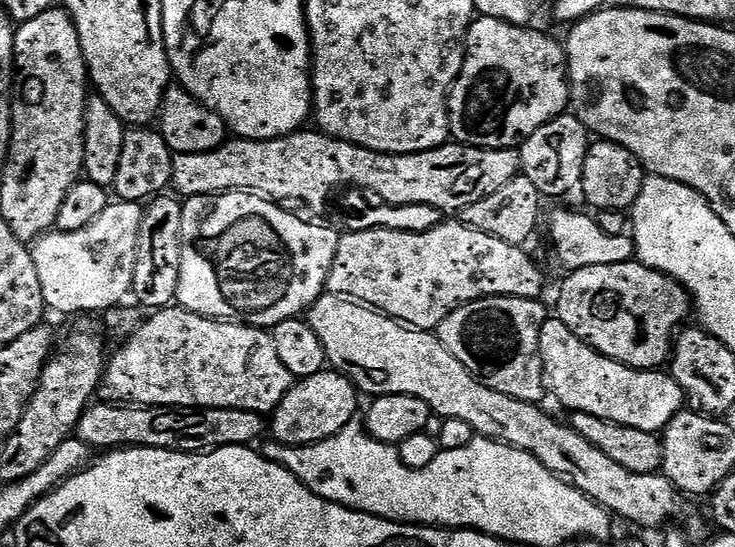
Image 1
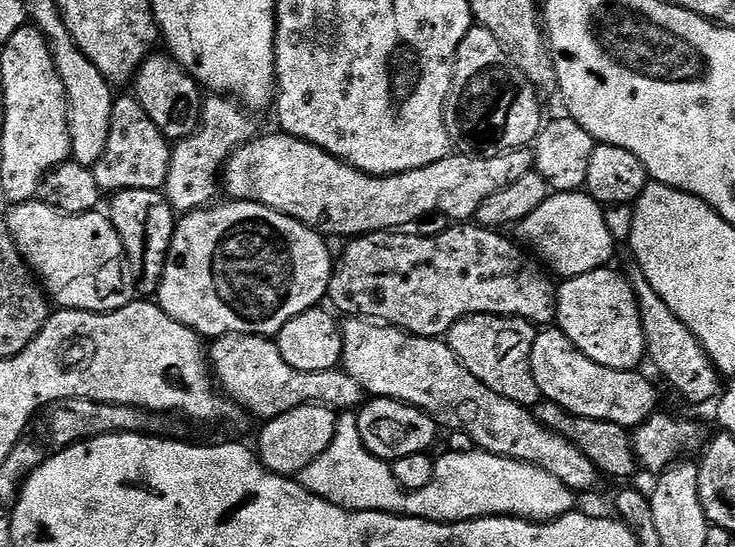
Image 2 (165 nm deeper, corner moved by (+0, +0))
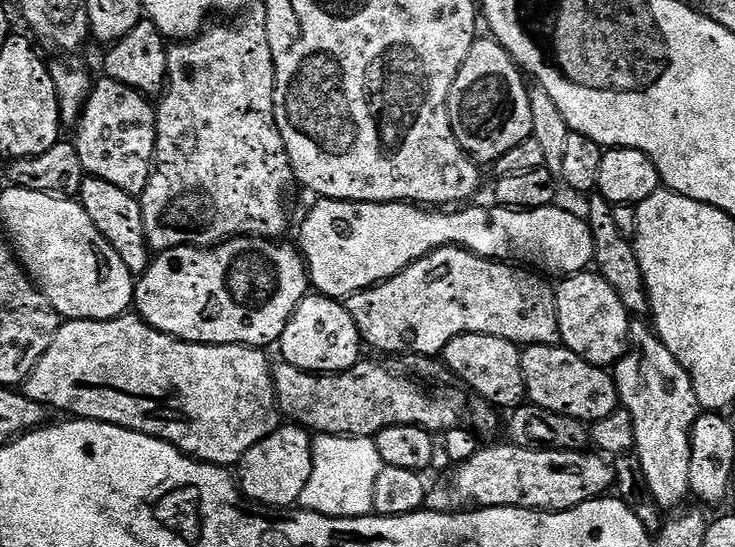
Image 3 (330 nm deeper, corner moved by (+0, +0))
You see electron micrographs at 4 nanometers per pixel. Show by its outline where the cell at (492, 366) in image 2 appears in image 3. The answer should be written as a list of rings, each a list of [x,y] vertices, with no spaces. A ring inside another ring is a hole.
[[[463,332],[444,347],[442,364],[462,383],[469,384],[480,395],[481,401],[500,410],[511,410],[525,403],[528,395],[522,374],[521,351],[521,345],[510,342],[506,338],[498,338],[494,334]]]

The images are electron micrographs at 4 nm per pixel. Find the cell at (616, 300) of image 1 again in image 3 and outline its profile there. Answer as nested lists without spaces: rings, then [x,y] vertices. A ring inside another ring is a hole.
[[[585,270],[578,273],[576,276],[561,279],[558,287],[556,288],[556,309],[558,310],[558,326],[560,327],[560,344],[563,345],[563,347],[570,349],[574,354],[578,354],[586,362],[596,364],[603,369],[607,369],[609,366],[615,366],[619,360],[624,357],[624,351],[628,349],[628,326],[630,323],[630,314],[622,306],[622,302],[618,298],[618,294],[610,286],[610,282],[606,282],[595,271]]]

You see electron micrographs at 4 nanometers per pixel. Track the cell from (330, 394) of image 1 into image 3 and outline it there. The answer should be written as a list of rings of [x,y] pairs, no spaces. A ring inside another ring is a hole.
[[[295,422],[285,423],[276,428],[274,434],[262,438],[258,446],[251,448],[238,465],[238,487],[253,504],[263,504],[265,508],[290,508],[299,501],[302,490],[306,490],[306,482],[310,482],[312,469],[312,441],[309,429],[301,428]]]

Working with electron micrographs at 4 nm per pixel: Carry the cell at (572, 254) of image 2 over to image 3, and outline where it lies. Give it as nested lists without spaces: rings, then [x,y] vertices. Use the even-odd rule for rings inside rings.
[[[323,198],[317,199],[315,203],[316,205],[309,210],[308,217],[306,217],[300,224],[300,241],[298,241],[298,247],[303,255],[305,264],[308,266],[308,278],[311,287],[321,296],[330,296],[333,298],[347,298],[349,296],[353,296],[356,292],[372,288],[374,285],[390,279],[391,276],[397,276],[399,272],[406,270],[406,266],[410,266],[415,262],[415,260],[421,260],[423,256],[430,254],[435,250],[435,248],[446,248],[449,246],[465,248],[467,252],[473,252],[479,256],[484,256],[487,260],[519,262],[521,265],[531,266],[533,269],[539,270],[541,273],[547,274],[549,277],[556,276],[555,278],[576,276],[578,273],[585,271],[585,269],[593,263],[592,255],[594,254],[594,238],[590,234],[590,226],[588,225],[587,219],[585,219],[583,215],[575,216],[574,213],[567,212],[566,209],[560,208],[561,206],[531,208],[530,210],[522,212],[515,208],[501,208],[499,206],[491,206],[492,208],[468,208],[472,206],[464,206],[459,210],[425,210],[423,207],[417,206],[412,202],[359,204],[353,200],[326,200]]]

